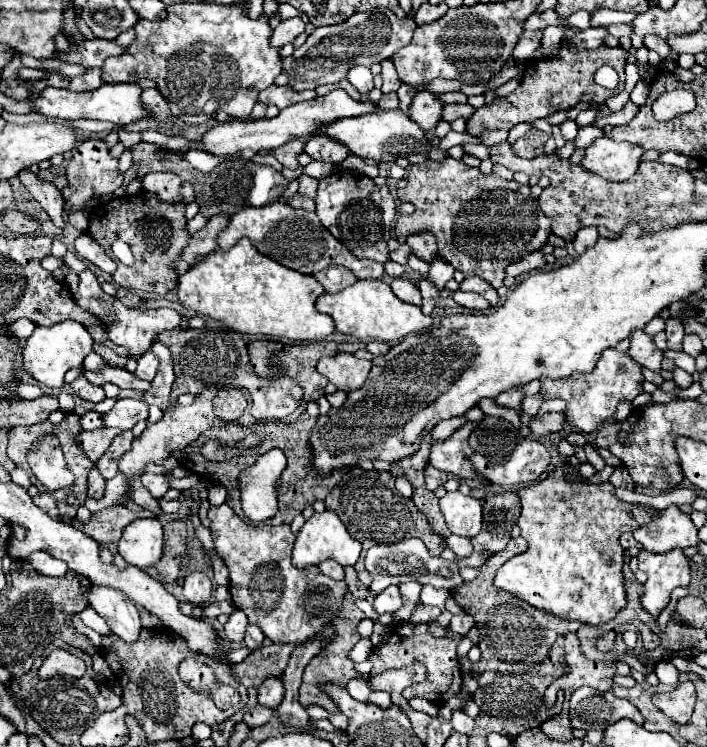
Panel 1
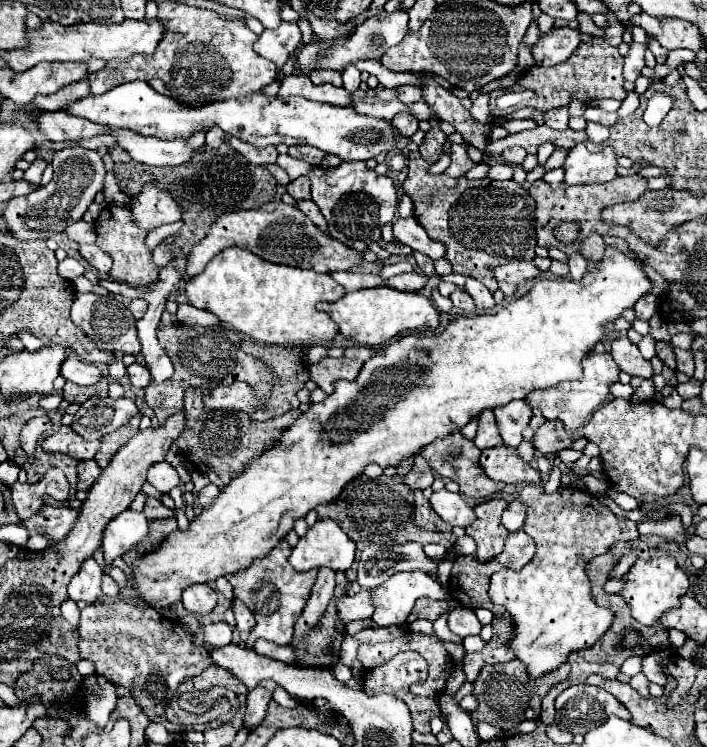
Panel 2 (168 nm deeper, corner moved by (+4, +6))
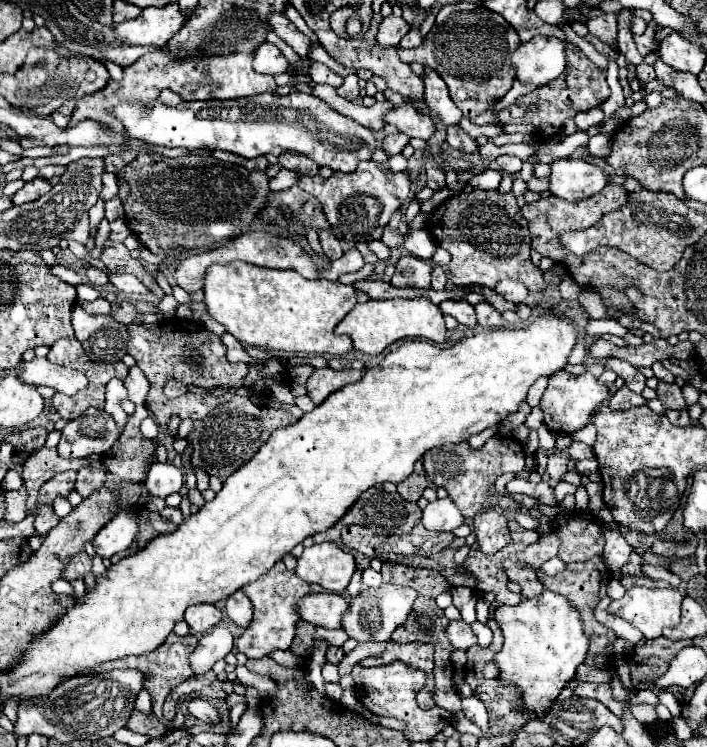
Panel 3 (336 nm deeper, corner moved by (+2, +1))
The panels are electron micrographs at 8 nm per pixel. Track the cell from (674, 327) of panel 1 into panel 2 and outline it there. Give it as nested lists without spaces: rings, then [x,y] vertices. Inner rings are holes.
[[[656,343],[656,357],[658,357],[664,365],[668,365],[670,369],[676,369],[674,353],[672,353],[672,349],[670,349],[668,343]]]

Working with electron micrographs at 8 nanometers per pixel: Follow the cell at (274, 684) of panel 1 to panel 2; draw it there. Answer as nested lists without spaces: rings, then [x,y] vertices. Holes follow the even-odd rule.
[[[256,687],[248,693],[246,713],[244,713],[244,729],[248,729],[248,731],[256,729],[262,723],[270,699],[272,699],[272,693],[268,689],[262,689],[262,687]]]

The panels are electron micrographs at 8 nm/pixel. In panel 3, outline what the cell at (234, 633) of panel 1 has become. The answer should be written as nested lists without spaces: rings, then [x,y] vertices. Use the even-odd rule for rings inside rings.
[[[214,626],[210,632],[200,636],[196,650],[190,654],[190,664],[196,676],[208,672],[218,660],[222,660],[234,648],[234,638],[228,628]]]

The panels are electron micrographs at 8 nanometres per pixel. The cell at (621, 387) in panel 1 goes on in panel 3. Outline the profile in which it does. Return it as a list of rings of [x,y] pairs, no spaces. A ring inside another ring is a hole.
[[[562,372],[548,380],[548,388],[542,396],[540,408],[544,412],[544,424],[556,434],[574,434],[592,420],[592,416],[608,396],[610,396],[608,384],[594,378],[590,372],[584,372],[580,376]]]

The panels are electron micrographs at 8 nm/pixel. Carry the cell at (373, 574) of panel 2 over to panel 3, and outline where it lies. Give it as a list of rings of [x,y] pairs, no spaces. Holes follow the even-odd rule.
[[[368,568],[368,570],[362,574],[362,584],[364,584],[366,588],[378,588],[378,586],[382,584],[382,574],[376,572],[376,570],[372,570],[372,568]]]

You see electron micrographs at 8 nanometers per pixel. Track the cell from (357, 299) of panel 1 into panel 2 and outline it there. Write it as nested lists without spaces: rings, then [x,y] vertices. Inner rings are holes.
[[[374,287],[346,293],[336,303],[320,303],[318,311],[328,313],[328,317],[338,323],[340,333],[344,337],[368,347],[384,345],[388,339],[396,337],[402,331],[436,329],[440,317],[434,303],[424,293],[404,293],[390,287]]]

